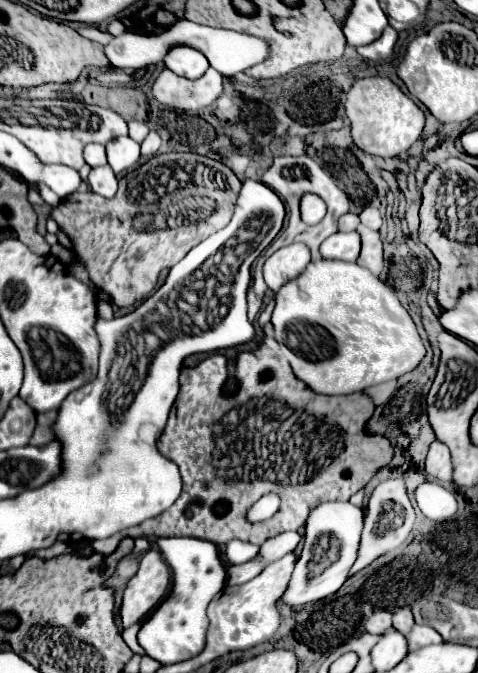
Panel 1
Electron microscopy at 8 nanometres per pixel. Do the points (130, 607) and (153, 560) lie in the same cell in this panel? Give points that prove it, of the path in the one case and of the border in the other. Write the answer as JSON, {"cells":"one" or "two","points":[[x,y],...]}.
{"cells":"one","points":[[141,583]]}

